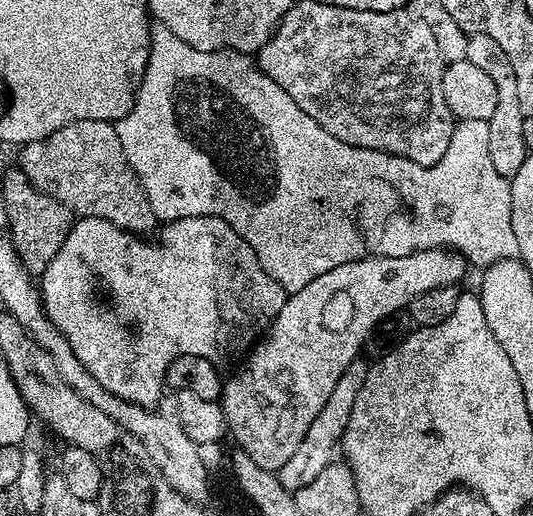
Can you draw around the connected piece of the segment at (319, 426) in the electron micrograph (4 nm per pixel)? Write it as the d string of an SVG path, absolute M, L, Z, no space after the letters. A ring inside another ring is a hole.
M357 358L346 366L346 370L338 378L338 383L334 384L333 391L327 397L322 411L310 422L310 427L307 428L298 448L294 450L294 455L290 456L290 460L286 460L282 468L276 471L277 477L280 478L278 486L281 491L295 492L306 488L306 484L310 484L319 473L331 465L334 446L337 447L343 439L344 430L348 426L352 409L356 404L357 394L364 387L368 367L369 363L364 362L362 358Z

